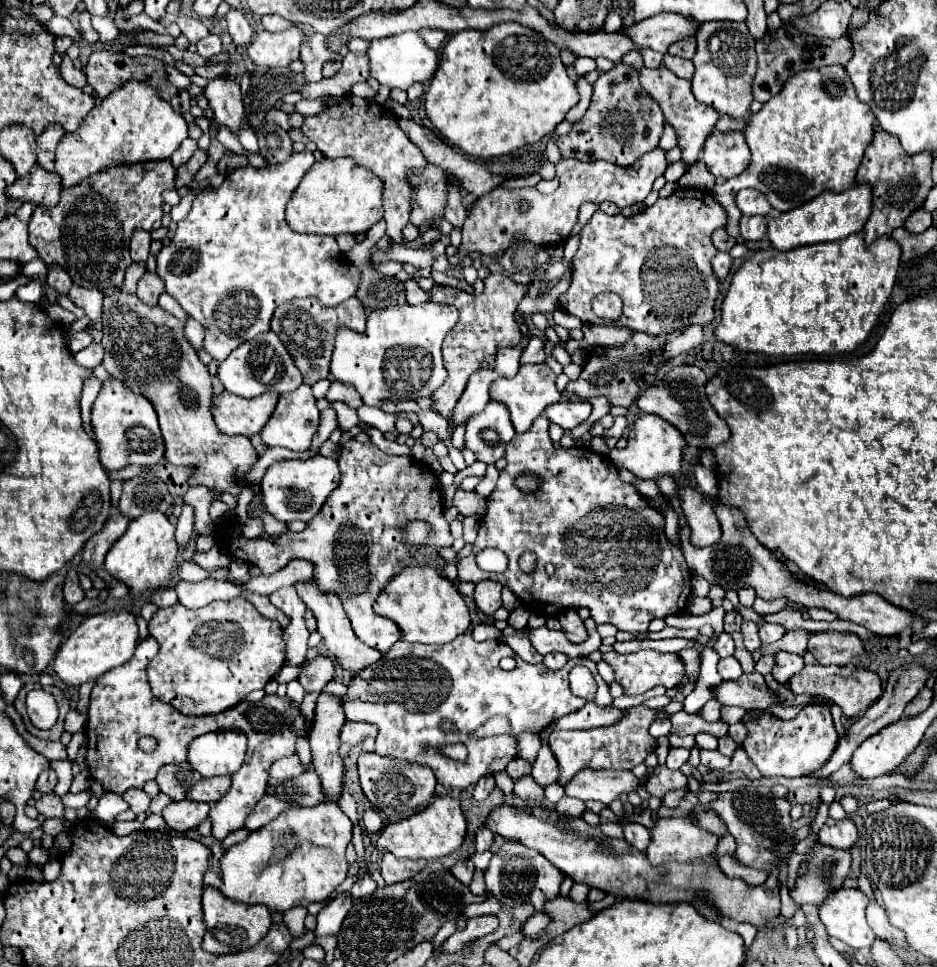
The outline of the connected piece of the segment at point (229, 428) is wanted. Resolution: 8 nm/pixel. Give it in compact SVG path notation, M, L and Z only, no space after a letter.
M223 392L213 398L215 424L223 434L243 434L253 438L261 428L265 428L265 422L269 422L269 416L277 406L277 398L279 396L273 392L251 400Z

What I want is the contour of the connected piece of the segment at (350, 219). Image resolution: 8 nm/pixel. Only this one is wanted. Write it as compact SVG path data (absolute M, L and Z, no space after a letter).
M323 158L313 164L313 168L303 176L301 184L293 192L289 204L287 204L287 224L291 230L299 234L365 234L373 224L377 224L383 218L383 184L381 178L377 178L371 170L357 166L351 158L337 158L329 160Z

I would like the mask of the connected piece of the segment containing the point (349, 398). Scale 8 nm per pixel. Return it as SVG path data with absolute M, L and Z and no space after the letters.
M333 382L331 384L331 388L329 388L329 392L327 392L327 400L329 402L345 402L347 406L351 406L353 410L357 410L359 406L363 406L363 402L361 402L361 396L353 390L353 386L345 386L345 384L341 384L341 382Z

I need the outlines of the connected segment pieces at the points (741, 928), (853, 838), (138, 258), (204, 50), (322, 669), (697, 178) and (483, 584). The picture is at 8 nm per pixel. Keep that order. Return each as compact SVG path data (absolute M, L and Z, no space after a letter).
M739 923L736 932L743 938L746 948L749 948L757 935L757 928L749 923Z
M827 818L827 822L819 830L819 840L821 840L821 844L851 850L853 844L857 842L857 826L849 818L845 818L845 820Z
M137 230L131 238L131 260L133 262L147 262L149 258L149 246L151 246L151 234Z
M209 34L207 38L199 40L199 42L195 44L195 48L197 48L197 54L199 54L203 60L211 60L213 56L217 56L217 54L223 50L221 38L215 36L215 34Z
M317 656L313 660L307 660L299 674L299 684L305 688L305 692L321 692L323 686L333 678L333 660Z
M699 160L699 162L695 162L691 168L687 168L687 172L679 178L677 184L679 184L681 188L693 186L693 188L697 188L697 190L713 190L713 186L715 186L715 176L709 174L705 162Z
M495 580L477 582L475 584L475 596L473 596L477 608L487 616L491 616L495 610L499 610L503 606L501 590L503 590L503 586L499 582L495 582Z

